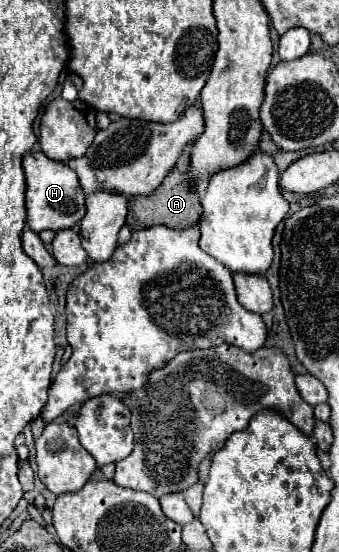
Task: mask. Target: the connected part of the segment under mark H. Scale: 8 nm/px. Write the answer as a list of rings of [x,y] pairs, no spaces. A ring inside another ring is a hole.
[[[29,152],[23,156],[23,170],[27,180],[27,226],[33,232],[73,228],[85,216],[85,194],[79,186],[77,174],[61,162],[47,158],[43,152]]]

